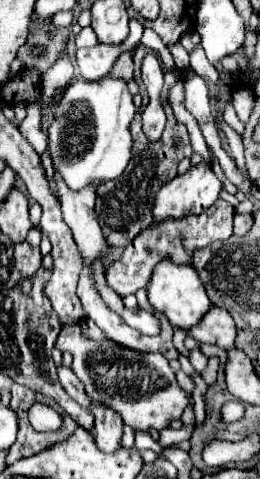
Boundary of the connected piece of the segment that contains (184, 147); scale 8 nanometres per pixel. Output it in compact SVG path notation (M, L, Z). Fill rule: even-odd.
M139 45L134 55L134 80L138 83L140 87L139 93L142 95L142 106L135 114L132 123L130 123L130 133L132 133L132 139L134 139L134 157L130 159L130 165L128 165L128 169L126 169L124 177L120 177L118 181L102 181L102 185L96 187L96 207L94 207L94 211L96 211L98 223L102 225L102 231L106 233L106 243L110 245L110 249L106 249L106 255L108 255L112 249L116 249L116 247L126 247L142 229L150 227L150 221L154 219L154 217L152 217L152 207L154 207L156 191L160 189L160 185L164 185L164 183L168 183L170 179L176 177L176 165L178 165L178 161L180 161L184 155L188 155L188 153L192 151L190 141L188 141L186 127L174 119L168 99L170 87L176 82L178 73L164 73L164 88L162 90L160 103L162 103L162 107L164 107L164 111L166 111L168 123L166 123L162 137L160 137L158 141L150 141L150 139L144 135L144 131L142 131L141 115L149 102L149 96L145 87L142 85L140 69L142 60L149 51L149 49Z

